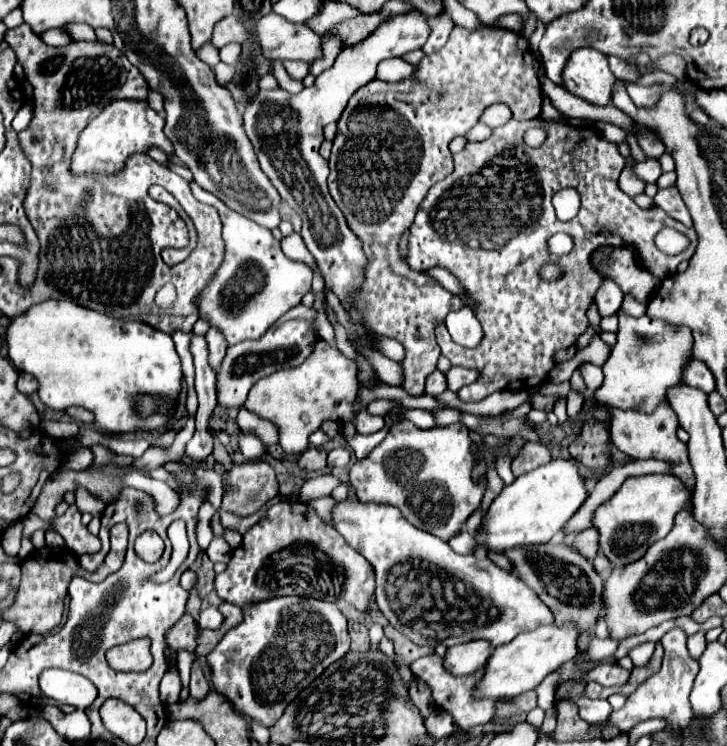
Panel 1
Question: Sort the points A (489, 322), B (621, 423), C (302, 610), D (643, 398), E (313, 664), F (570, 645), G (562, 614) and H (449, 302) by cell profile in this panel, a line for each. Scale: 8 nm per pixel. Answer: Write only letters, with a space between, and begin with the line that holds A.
A
B
C E
D
F
G
H

